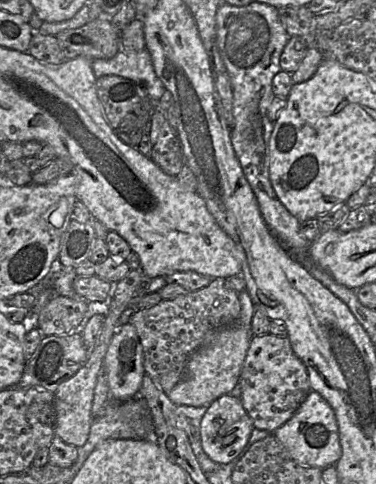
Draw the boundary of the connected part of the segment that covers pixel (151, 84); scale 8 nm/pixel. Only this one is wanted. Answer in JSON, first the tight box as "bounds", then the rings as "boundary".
{"bounds":[92,49,166,102],"boundary":[[[120,49],[111,59],[92,61],[92,69],[97,79],[104,75],[117,75],[144,86],[154,102],[159,101],[166,89],[156,75],[150,53],[146,49],[142,51]]]}

